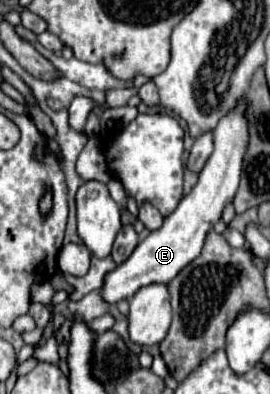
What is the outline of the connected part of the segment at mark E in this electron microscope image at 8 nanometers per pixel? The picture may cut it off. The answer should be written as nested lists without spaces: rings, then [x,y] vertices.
[[[239,103],[229,115],[225,115],[219,125],[213,131],[215,137],[215,149],[209,157],[209,161],[205,163],[203,171],[199,173],[199,183],[193,187],[193,191],[181,199],[181,203],[177,205],[177,209],[167,215],[163,219],[163,225],[157,231],[151,231],[137,247],[135,251],[129,255],[129,259],[125,259],[121,265],[117,265],[113,271],[109,271],[103,279],[101,285],[101,297],[107,303],[119,303],[121,299],[129,299],[133,293],[137,293],[141,287],[151,285],[151,283],[169,283],[185,265],[189,265],[203,249],[205,237],[209,233],[209,229],[213,229],[213,225],[221,219],[221,213],[225,209],[225,205],[235,197],[235,191],[239,187],[239,177],[241,177],[241,165],[243,165],[243,155],[245,155],[245,147],[247,147],[247,121],[245,121],[245,103]]]

